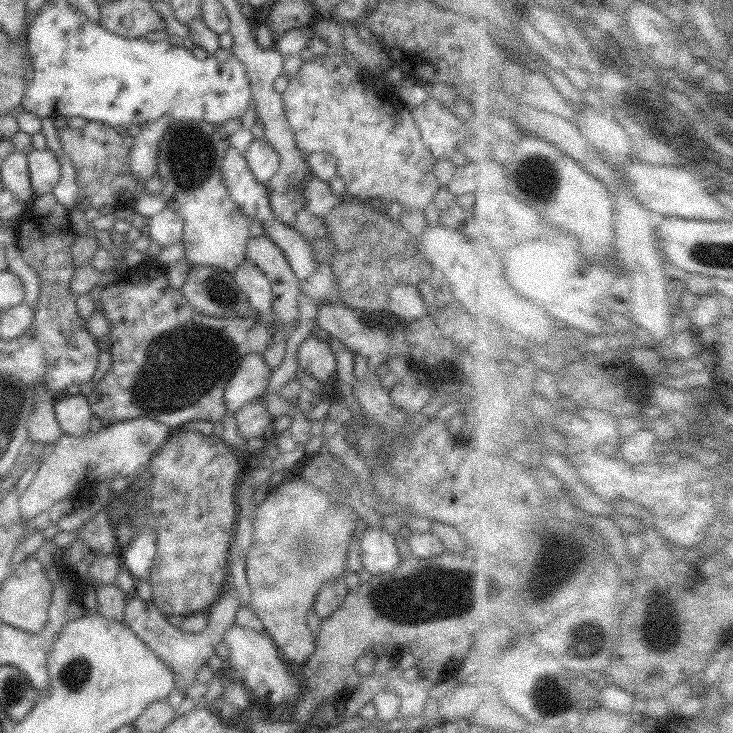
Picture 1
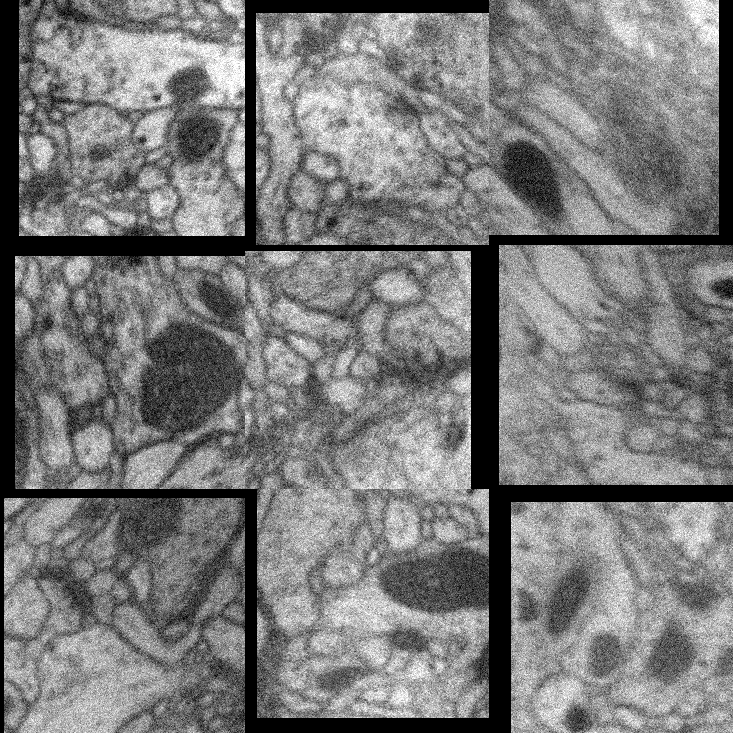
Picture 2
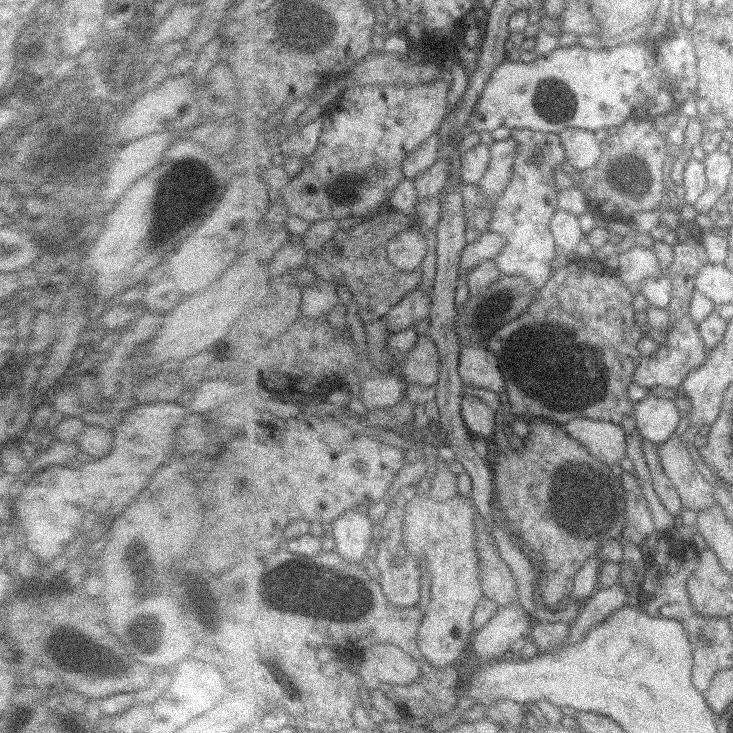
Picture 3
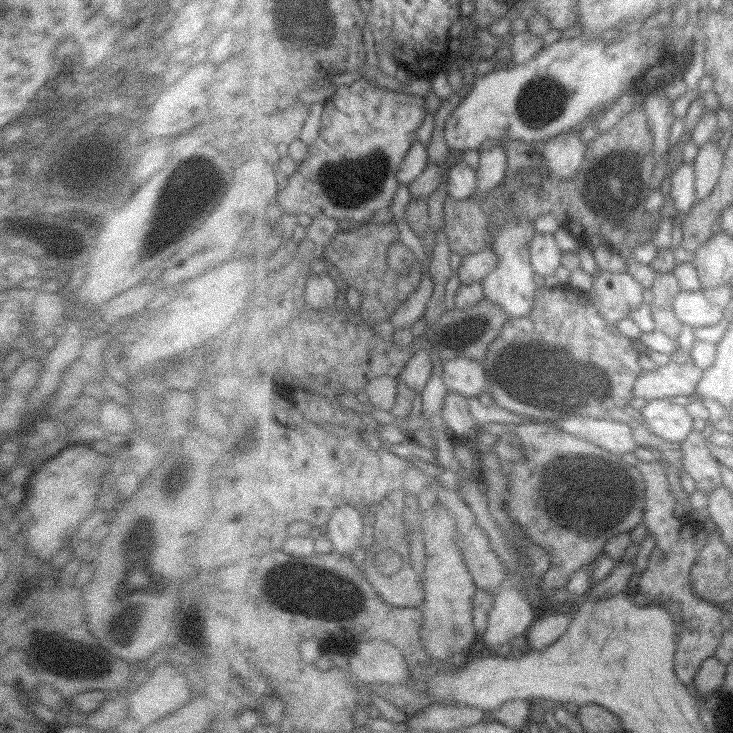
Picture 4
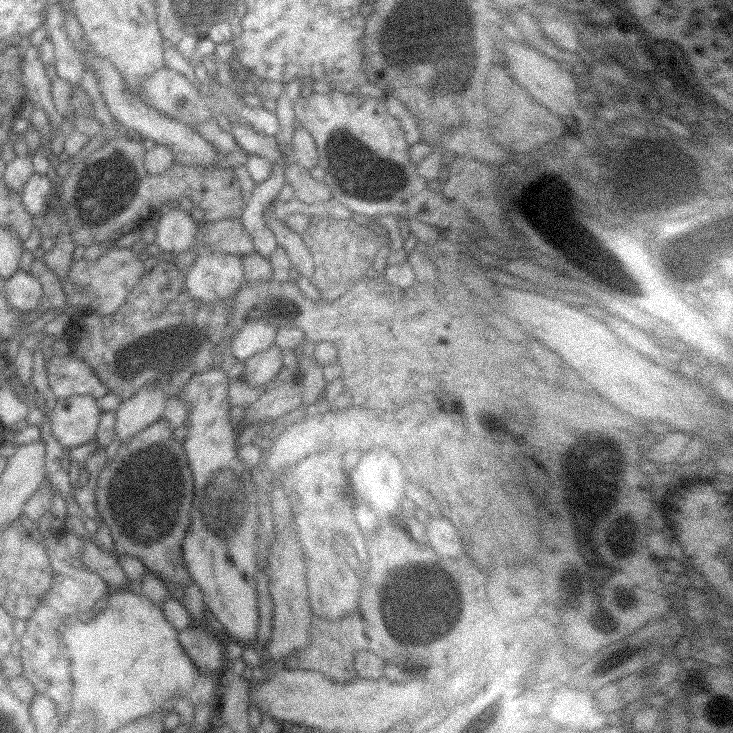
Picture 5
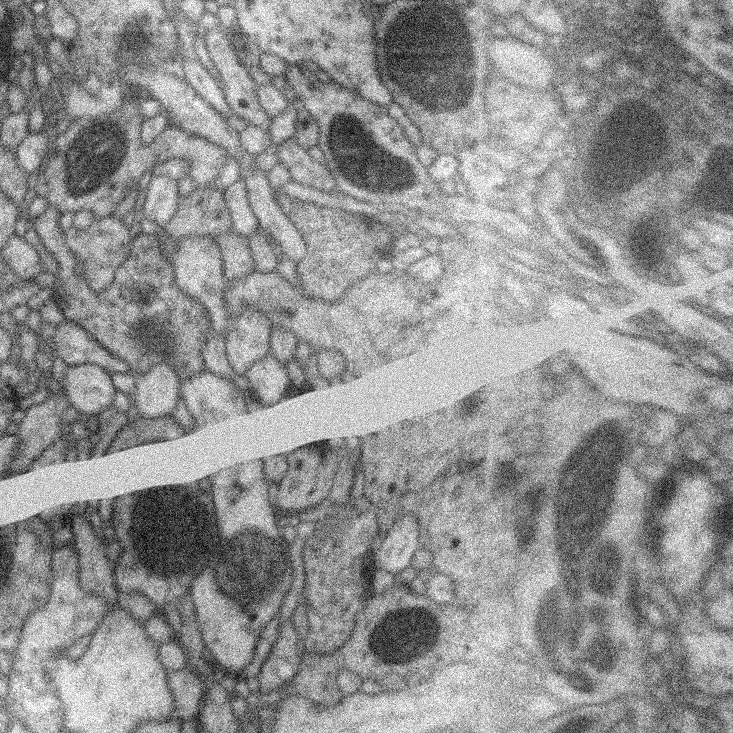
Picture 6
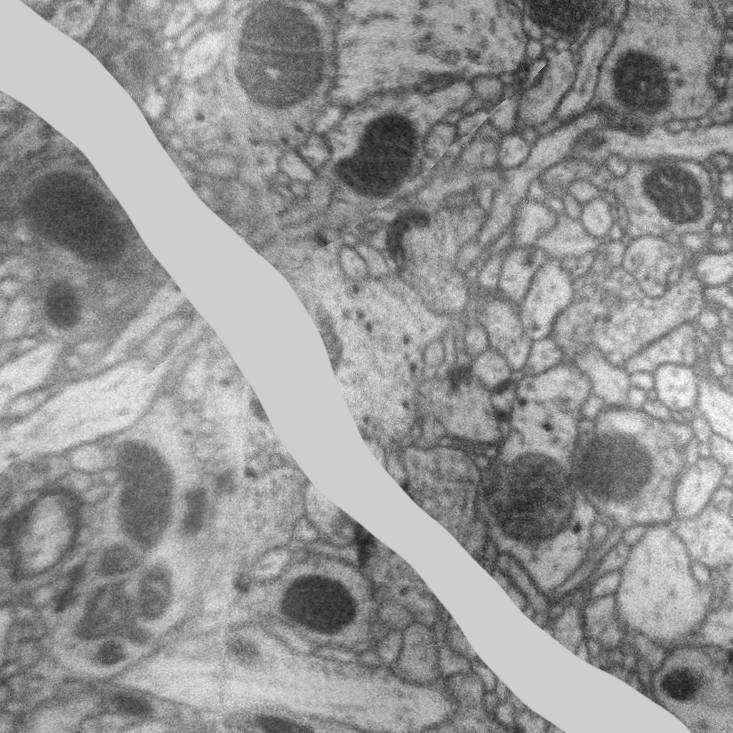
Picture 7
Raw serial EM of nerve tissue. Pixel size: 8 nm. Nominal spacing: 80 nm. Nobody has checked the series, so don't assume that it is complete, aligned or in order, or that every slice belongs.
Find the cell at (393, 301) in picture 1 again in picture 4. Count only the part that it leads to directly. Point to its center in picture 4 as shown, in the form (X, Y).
(321, 291)

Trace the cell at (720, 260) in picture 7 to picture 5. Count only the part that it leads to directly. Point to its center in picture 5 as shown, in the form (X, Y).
(22, 293)

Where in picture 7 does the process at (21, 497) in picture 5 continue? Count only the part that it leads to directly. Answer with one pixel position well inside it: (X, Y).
(730, 416)

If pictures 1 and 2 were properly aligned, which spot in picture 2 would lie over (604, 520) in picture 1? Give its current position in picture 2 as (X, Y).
(618, 527)

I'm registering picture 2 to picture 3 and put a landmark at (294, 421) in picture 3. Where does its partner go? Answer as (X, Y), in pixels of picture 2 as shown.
(428, 417)

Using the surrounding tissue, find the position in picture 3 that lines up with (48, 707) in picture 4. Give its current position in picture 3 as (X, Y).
(76, 710)

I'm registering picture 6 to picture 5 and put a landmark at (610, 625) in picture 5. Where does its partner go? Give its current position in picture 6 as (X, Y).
(584, 684)

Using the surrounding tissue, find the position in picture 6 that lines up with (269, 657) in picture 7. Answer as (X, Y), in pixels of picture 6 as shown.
(439, 687)

